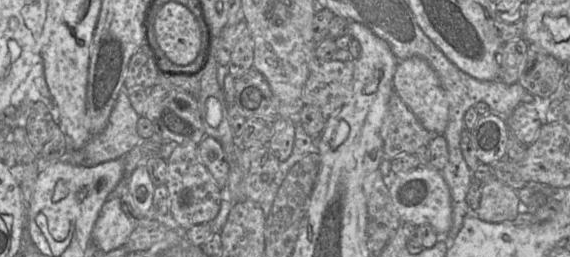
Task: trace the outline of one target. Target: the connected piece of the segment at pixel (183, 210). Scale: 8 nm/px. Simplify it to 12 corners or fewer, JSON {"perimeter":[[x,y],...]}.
{"perimeter":[[198,144],[167,159],[170,214],[187,230],[212,223],[224,190]]}

